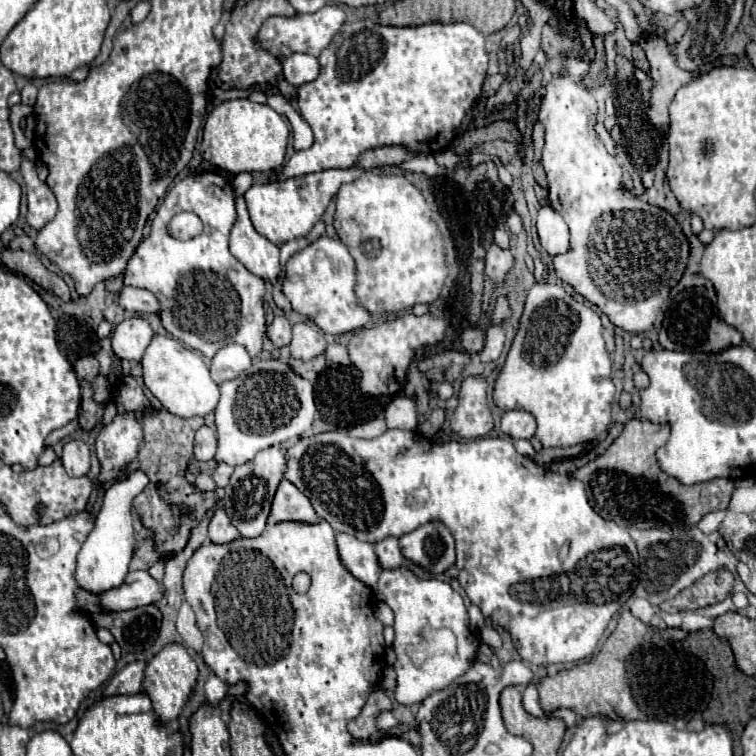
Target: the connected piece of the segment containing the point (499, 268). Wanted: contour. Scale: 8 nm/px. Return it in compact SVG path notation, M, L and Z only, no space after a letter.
M491 243L485 255L485 275L493 281L493 285L501 285L509 279L509 273L515 265L511 249L501 249L497 243Z

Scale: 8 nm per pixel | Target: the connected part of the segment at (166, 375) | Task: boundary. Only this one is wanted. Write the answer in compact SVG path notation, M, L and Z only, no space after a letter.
M155 335L143 355L143 381L145 387L161 401L161 405L183 419L205 417L215 411L219 403L219 385L211 379L209 367L199 353L183 347L181 341L169 335Z

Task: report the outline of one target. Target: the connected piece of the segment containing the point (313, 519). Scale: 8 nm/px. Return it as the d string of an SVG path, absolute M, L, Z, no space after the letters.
M283 479L279 483L267 523L275 525L281 521L301 521L301 523L317 523L319 521L311 501L287 479Z

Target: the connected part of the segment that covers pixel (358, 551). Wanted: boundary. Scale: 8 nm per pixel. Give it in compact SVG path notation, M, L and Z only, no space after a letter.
M337 533L335 541L337 541L337 551L339 551L339 557L341 557L341 563L345 565L345 569L353 577L357 577L361 583L365 583L373 589L381 575L381 567L377 563L373 545L363 543L357 537L347 535L347 533Z

